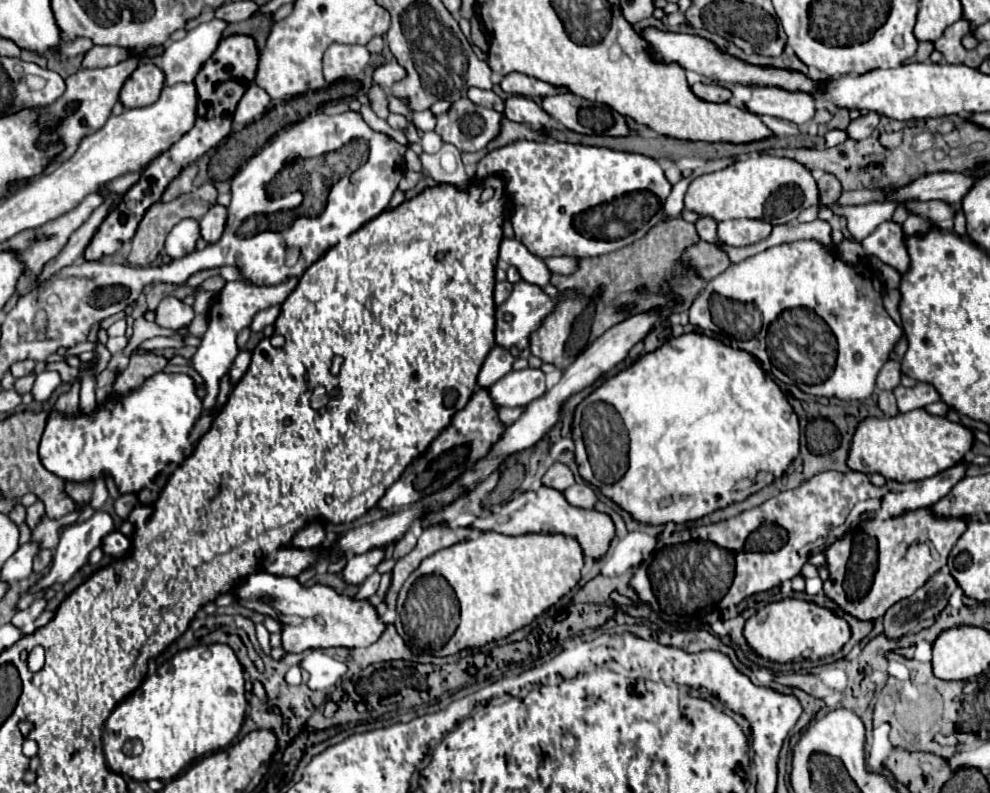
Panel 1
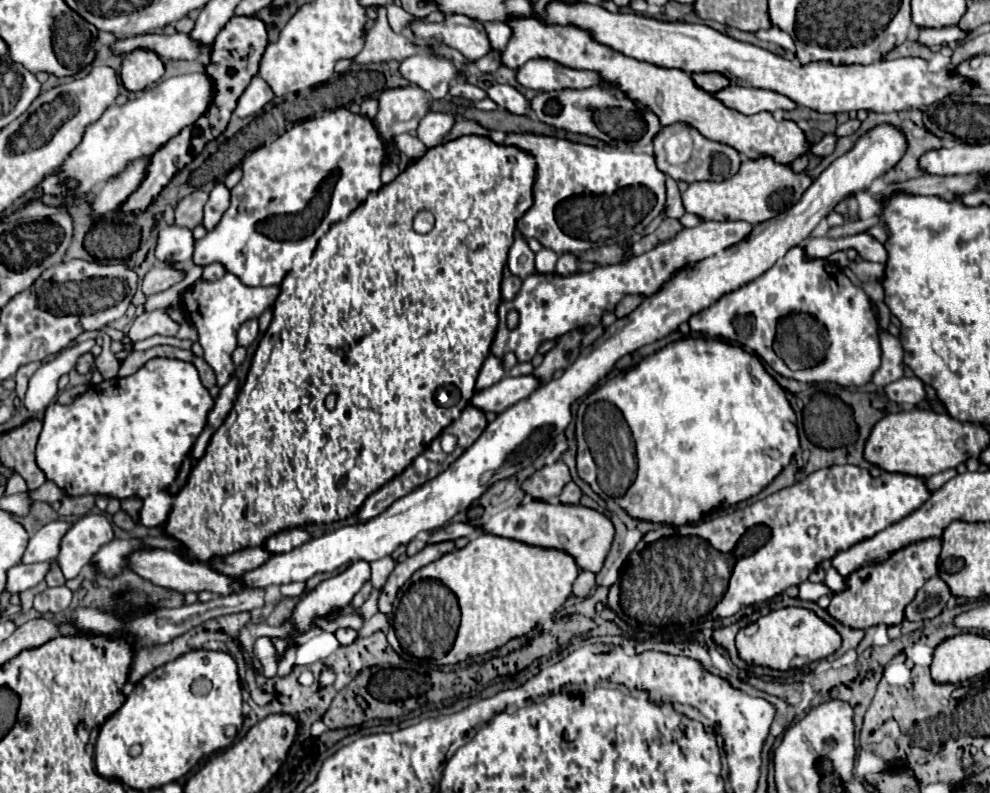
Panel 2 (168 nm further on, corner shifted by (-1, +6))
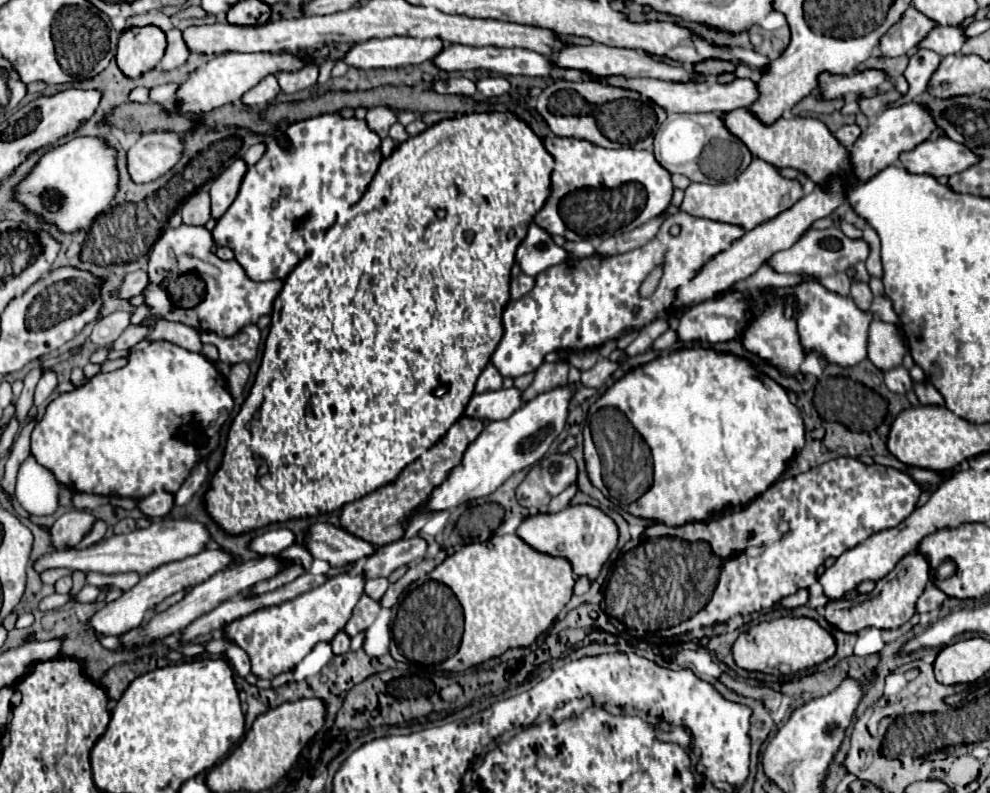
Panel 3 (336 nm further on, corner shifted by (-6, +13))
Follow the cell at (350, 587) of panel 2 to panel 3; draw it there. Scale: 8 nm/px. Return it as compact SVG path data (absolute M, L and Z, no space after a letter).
M347 573L329 577L317 589L305 591L291 601L281 605L257 609L237 621L225 625L225 639L241 647L251 661L251 673L259 679L273 679L279 673L291 671L297 663L321 641L333 641L333 637L343 631L345 623L351 617L353 607L363 595L365 577L351 577Z

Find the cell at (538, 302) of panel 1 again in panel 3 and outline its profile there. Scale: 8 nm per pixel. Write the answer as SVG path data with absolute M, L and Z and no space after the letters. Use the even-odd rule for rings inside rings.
M679 211L669 215L661 223L659 233L643 247L613 257L597 253L585 259L571 257L561 265L539 273L535 277L533 291L517 301L507 303L503 311L503 339L491 355L491 363L503 377L515 379L525 373L535 373L545 355L551 351L599 349L605 341L619 339L631 333L631 329L649 325L651 321L659 319L665 309L669 309L677 297L677 289L685 281L691 281L701 271L701 265L711 261L717 253L725 251L743 235L745 229L739 225L701 219ZM673 223L681 225L681 233L677 237L669 235L669 227ZM659 265L663 267L659 287L651 297L641 297L641 283L651 269ZM635 307L639 307L637 315L633 315Z

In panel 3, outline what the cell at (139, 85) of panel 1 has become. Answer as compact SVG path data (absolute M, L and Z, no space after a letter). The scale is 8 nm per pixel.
M155 25L125 29L117 45L117 65L127 77L155 69L165 53L165 33Z

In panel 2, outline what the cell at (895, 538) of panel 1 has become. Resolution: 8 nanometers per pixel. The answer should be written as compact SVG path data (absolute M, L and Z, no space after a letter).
M940 538L918 540L892 552L892 556L882 562L858 568L856 572L844 578L846 588L842 592L832 594L832 602L828 606L830 616L834 616L836 620L840 620L850 628L864 628L864 630L876 624L886 626L900 624L904 620L904 608L912 602L918 588L922 588L928 578L938 574L940 548L942 548Z

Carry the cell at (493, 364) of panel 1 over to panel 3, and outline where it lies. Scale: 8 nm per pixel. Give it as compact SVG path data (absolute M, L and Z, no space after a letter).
M489 363L483 373L479 375L477 383L475 383L475 393L487 393L487 391L497 391L501 389L501 383L503 383L503 377L499 375L499 371Z

